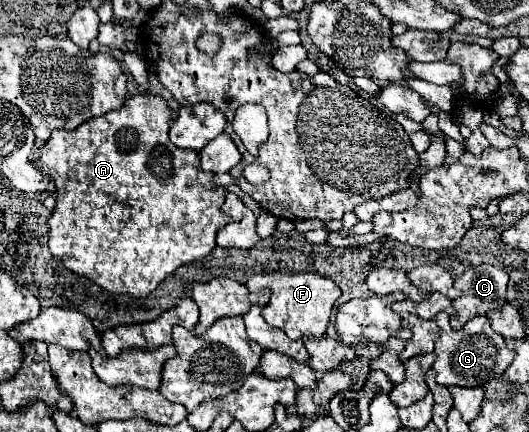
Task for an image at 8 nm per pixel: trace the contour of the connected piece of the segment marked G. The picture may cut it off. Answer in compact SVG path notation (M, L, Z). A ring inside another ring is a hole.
M437 313L435 317L437 325L441 327L441 337L435 343L437 361L433 363L433 369L437 371L437 383L451 387L483 387L487 381L497 379L505 373L505 369L513 361L513 349L507 347L505 339L495 333L489 325L487 315L475 315L471 317L459 331L449 327L449 315Z

